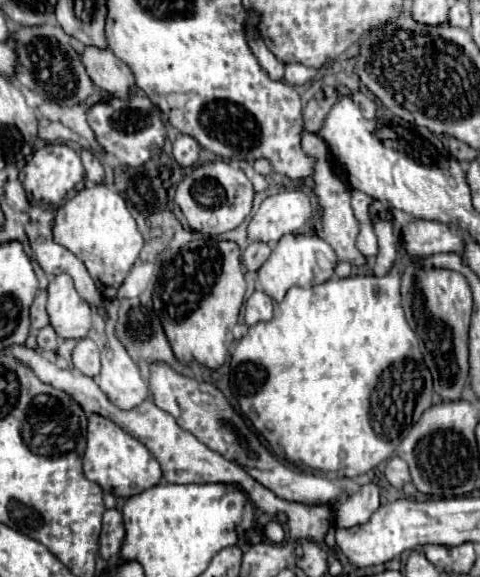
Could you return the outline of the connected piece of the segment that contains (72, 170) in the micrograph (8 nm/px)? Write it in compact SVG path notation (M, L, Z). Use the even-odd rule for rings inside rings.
M44 145L38 149L20 173L22 187L34 207L56 211L84 187L84 167L80 155L68 145Z

